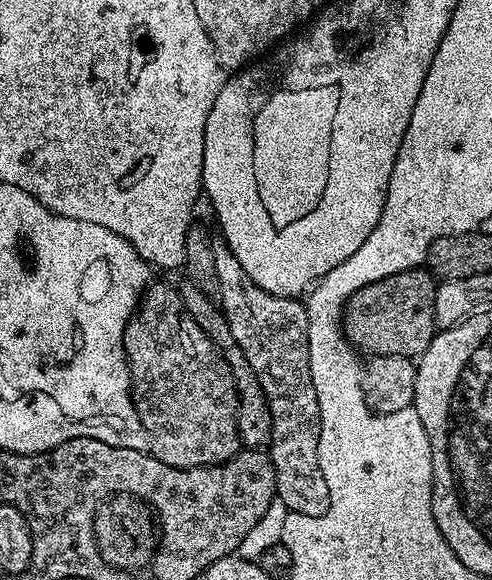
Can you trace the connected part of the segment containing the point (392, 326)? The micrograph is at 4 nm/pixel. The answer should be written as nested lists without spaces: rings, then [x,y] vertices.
[[[423,267],[390,274],[370,286],[362,286],[344,304],[344,337],[357,353],[374,356],[420,357],[438,331],[434,318],[437,281]]]

